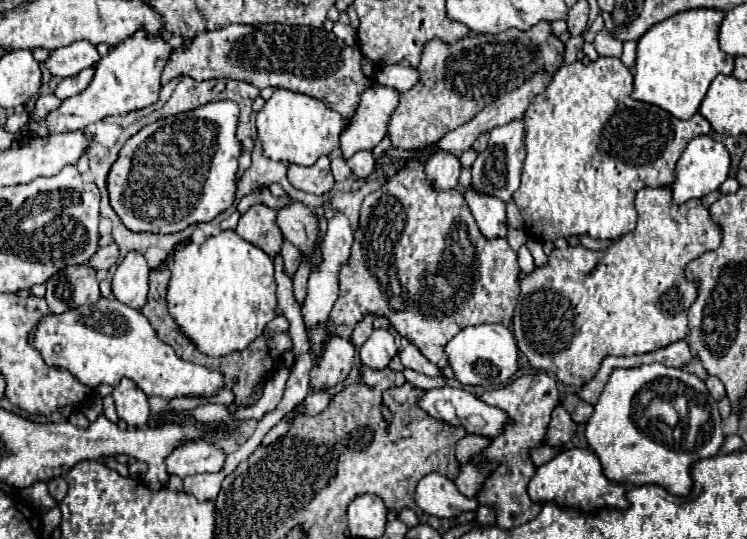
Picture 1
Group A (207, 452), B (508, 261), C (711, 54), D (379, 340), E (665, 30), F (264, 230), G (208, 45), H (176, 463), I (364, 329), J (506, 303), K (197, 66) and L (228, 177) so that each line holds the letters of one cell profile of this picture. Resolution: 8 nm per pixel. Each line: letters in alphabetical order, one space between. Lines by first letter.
A H
B J
C E
D
F
G K
I
L

